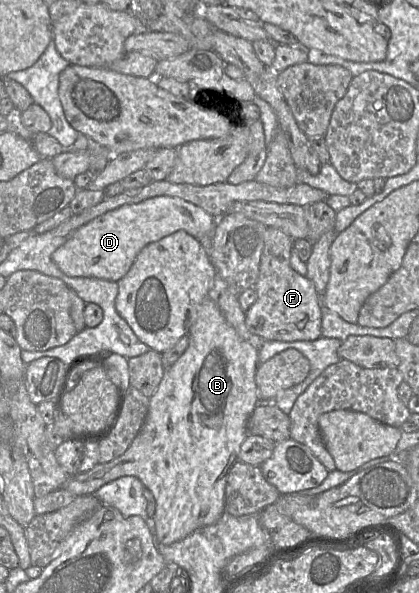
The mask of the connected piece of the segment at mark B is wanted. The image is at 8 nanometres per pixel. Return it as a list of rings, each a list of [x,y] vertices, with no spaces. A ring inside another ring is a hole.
[[[208,297],[197,309],[195,323],[188,331],[189,344],[184,353],[166,368],[163,377],[153,395],[149,398],[148,411],[143,426],[136,437],[131,442],[127,450],[120,456],[107,463],[98,463],[92,469],[79,473],[64,484],[63,489],[76,496],[94,494],[100,487],[117,478],[123,476],[137,477],[144,487],[148,488],[156,501],[156,509],[153,516],[158,540],[165,545],[170,545],[184,539],[195,530],[216,523],[222,516],[225,509],[225,485],[228,472],[231,466],[238,460],[240,446],[247,436],[247,421],[254,408],[259,403],[257,386],[255,383],[255,373],[258,367],[258,349],[241,339],[234,328],[226,321],[217,305]]]

